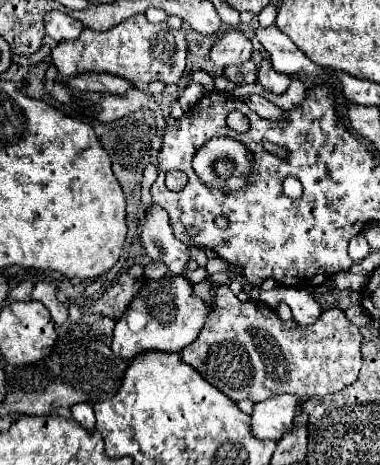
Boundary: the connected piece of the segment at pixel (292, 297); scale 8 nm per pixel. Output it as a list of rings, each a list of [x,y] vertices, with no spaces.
[[[275,287],[271,291],[261,291],[259,299],[263,303],[267,303],[269,307],[277,307],[279,301],[285,301],[291,311],[293,311],[293,319],[301,325],[307,325],[307,323],[315,323],[317,317],[321,315],[321,307],[319,303],[315,301],[315,297],[305,291],[305,289],[297,289],[297,287]]]

